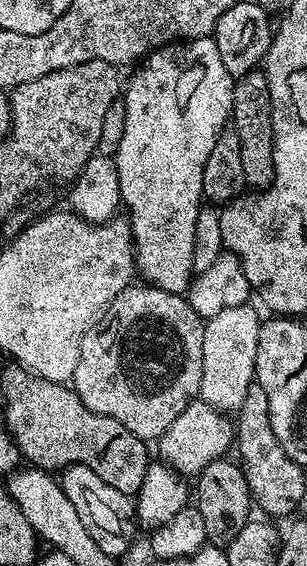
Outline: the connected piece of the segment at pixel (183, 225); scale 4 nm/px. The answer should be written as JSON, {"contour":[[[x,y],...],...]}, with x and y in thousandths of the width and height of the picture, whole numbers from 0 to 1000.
{"contour":[[[655,64],[635,71],[596,71],[560,78],[537,78],[528,85],[505,85],[433,122],[436,136],[423,150],[407,150],[404,175],[410,180],[410,207],[404,208],[404,244],[391,244],[391,258],[365,277],[365,290],[388,307],[394,359],[423,366],[417,394],[433,406],[440,426],[459,438],[492,438],[502,447],[489,452],[489,481],[505,488],[511,507],[531,509],[541,516],[603,518],[619,507],[629,470],[629,413],[638,401],[638,382],[645,369],[664,360],[658,343],[658,316],[664,314],[664,286],[678,286],[678,272],[691,272],[691,258],[704,258],[704,244],[726,226],[739,224],[756,194],[756,159],[762,157],[765,136],[730,124],[730,108],[717,102],[717,88],[704,74],[684,64]]]}

